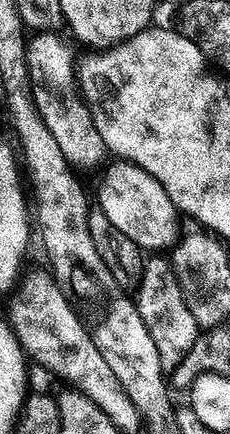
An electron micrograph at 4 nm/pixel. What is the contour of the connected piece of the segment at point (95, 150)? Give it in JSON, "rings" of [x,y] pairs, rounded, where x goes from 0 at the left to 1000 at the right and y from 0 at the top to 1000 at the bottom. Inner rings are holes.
{"rings":[[[161,76],[122,92],[109,111],[113,154],[126,161],[148,237],[304,378],[413,376],[465,357],[465,341],[448,316],[430,316],[430,297],[413,297],[413,279],[370,226],[352,221],[343,164],[326,136],[317,145],[317,118],[265,85],[248,76]]]}

